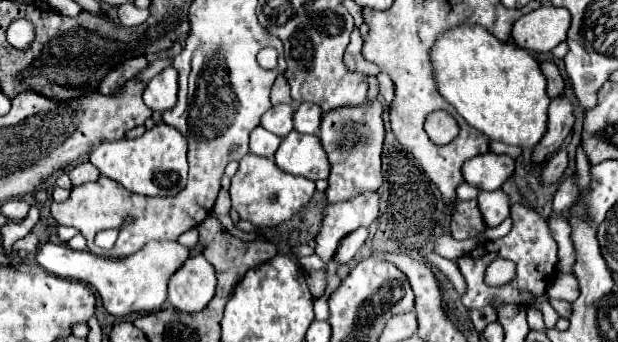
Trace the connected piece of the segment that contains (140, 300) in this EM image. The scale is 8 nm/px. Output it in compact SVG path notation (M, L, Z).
M169 240L149 242L139 252L135 252L127 258L121 258L121 260L101 258L101 256L91 254L91 252L77 252L65 244L45 244L37 252L37 262L47 272L57 274L61 278L75 278L83 284L95 286L99 296L101 296L103 308L115 318L125 318L131 312L155 312L155 310L159 310L167 298L169 276L187 258L189 258L189 248L181 246L179 242L169 242Z

